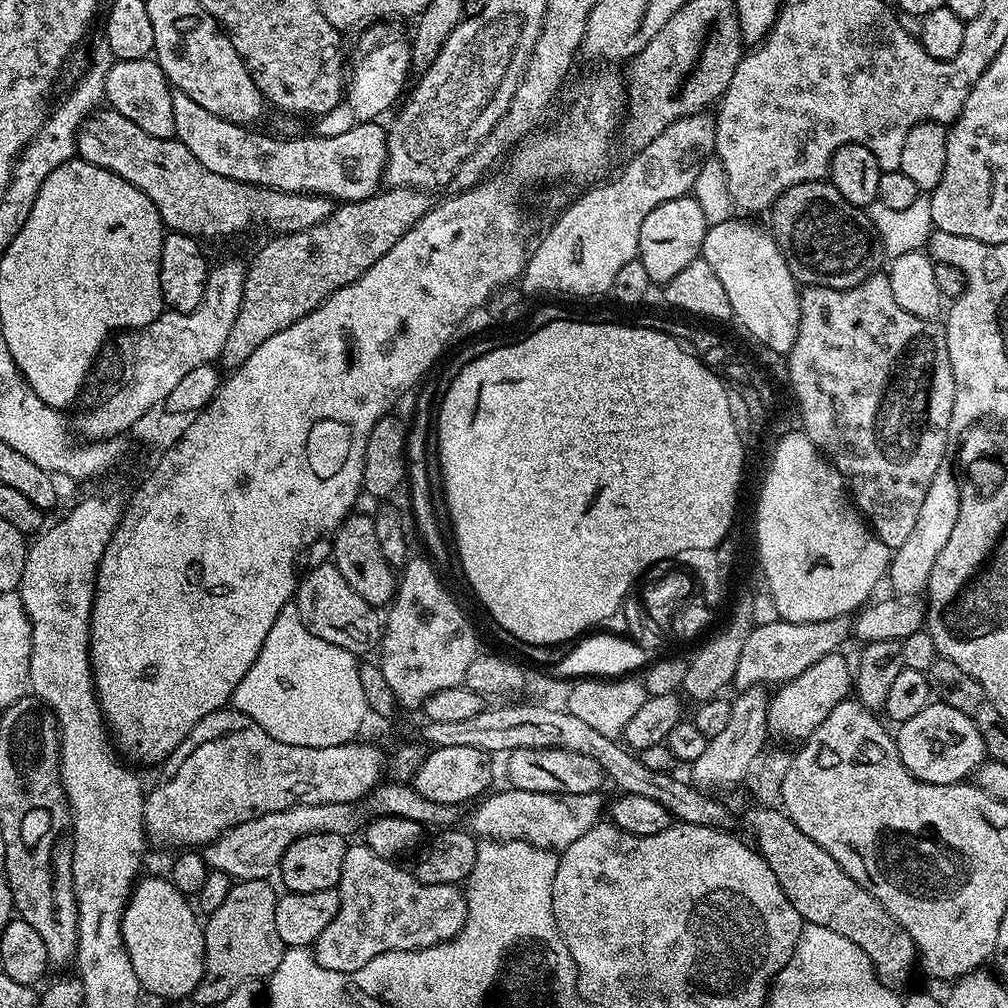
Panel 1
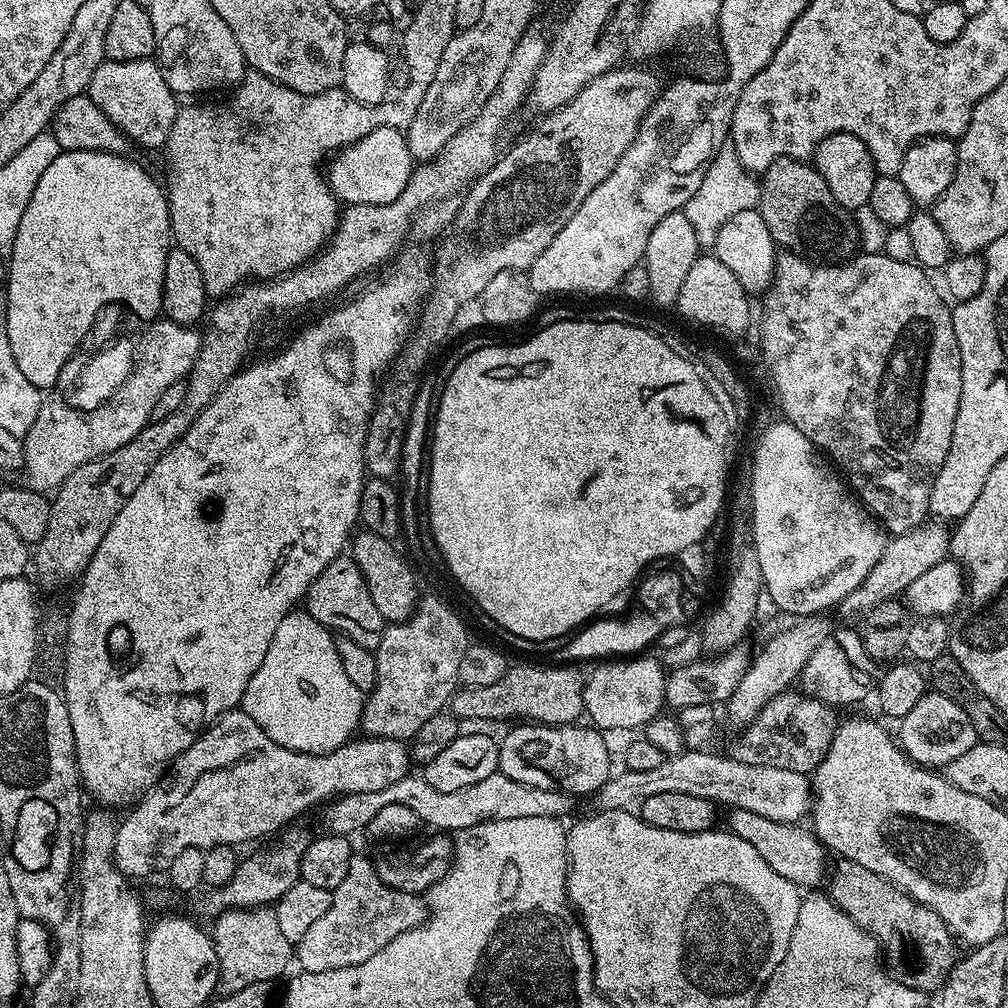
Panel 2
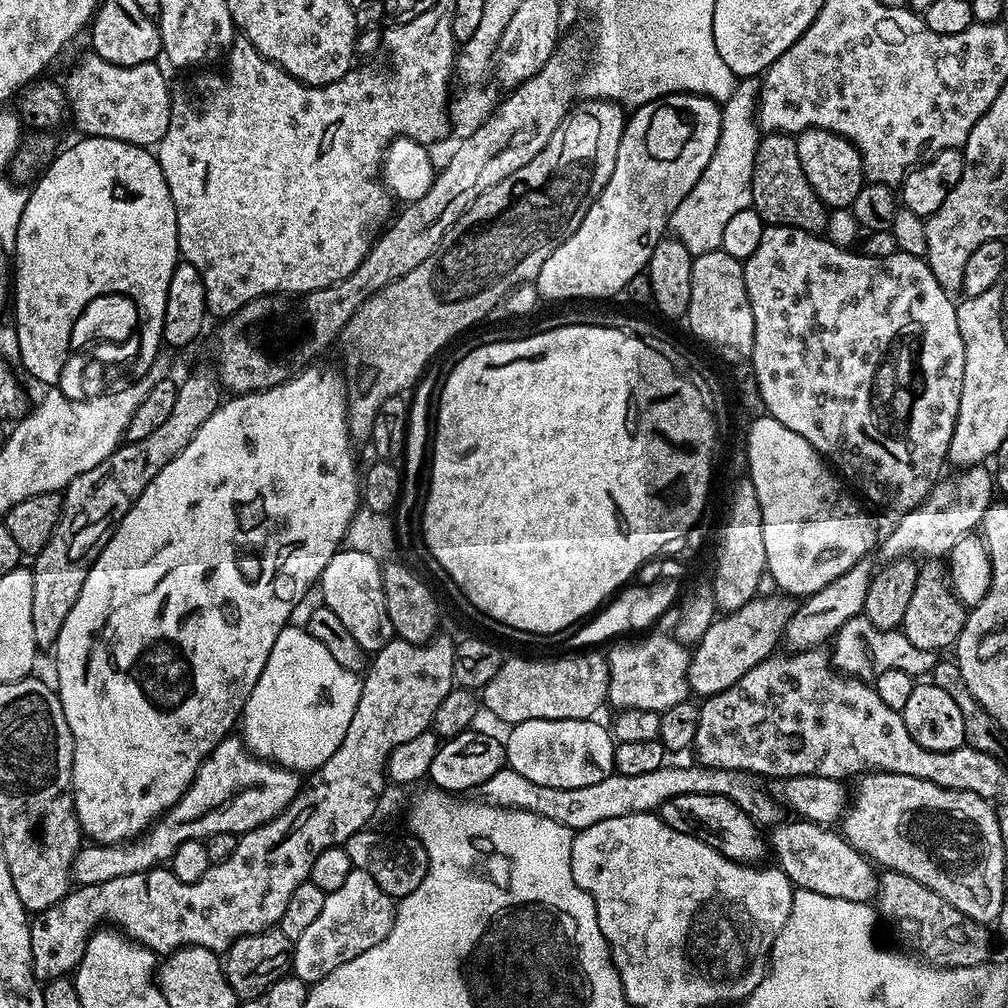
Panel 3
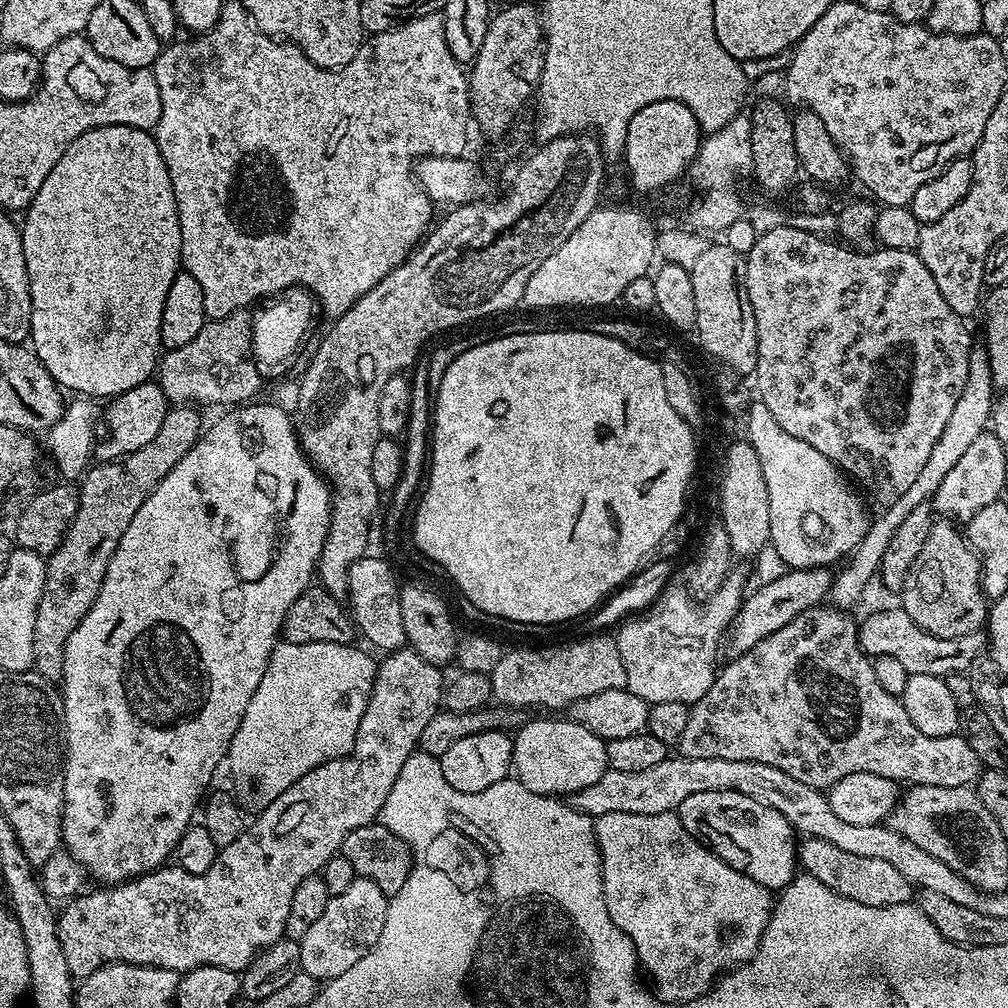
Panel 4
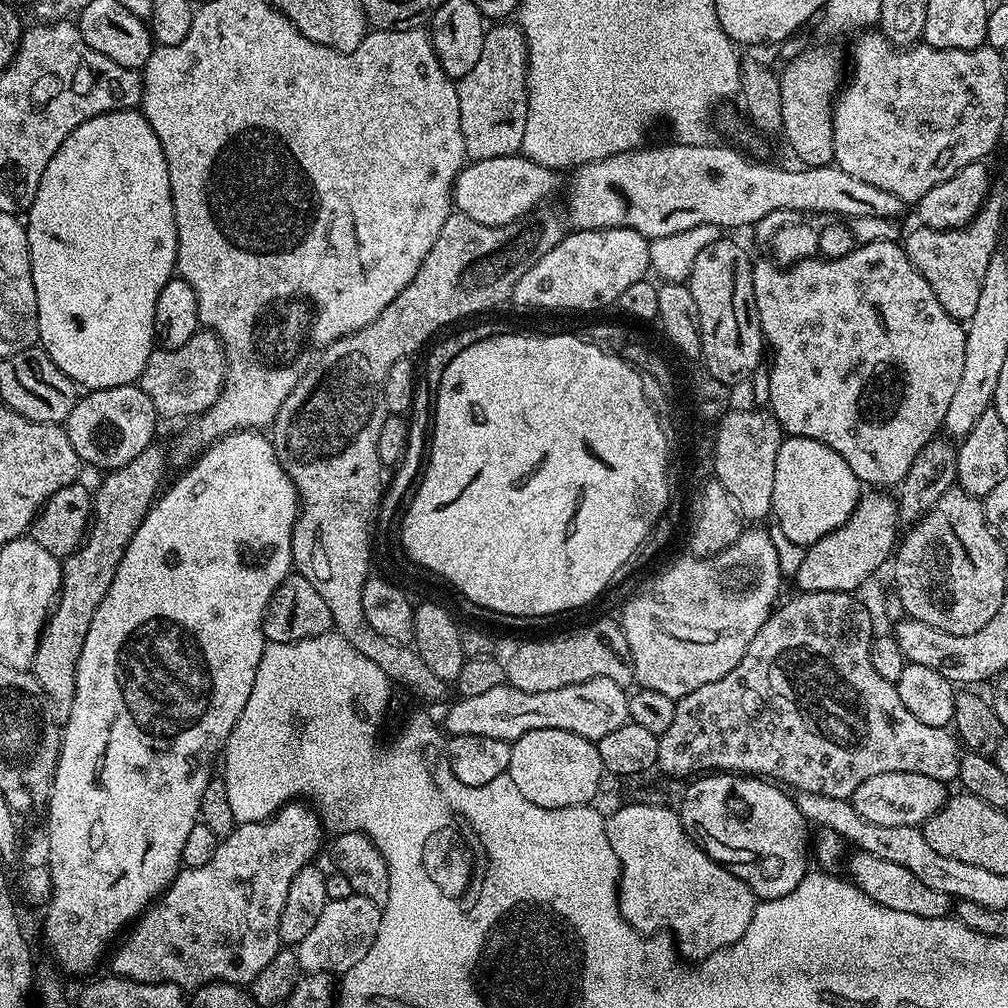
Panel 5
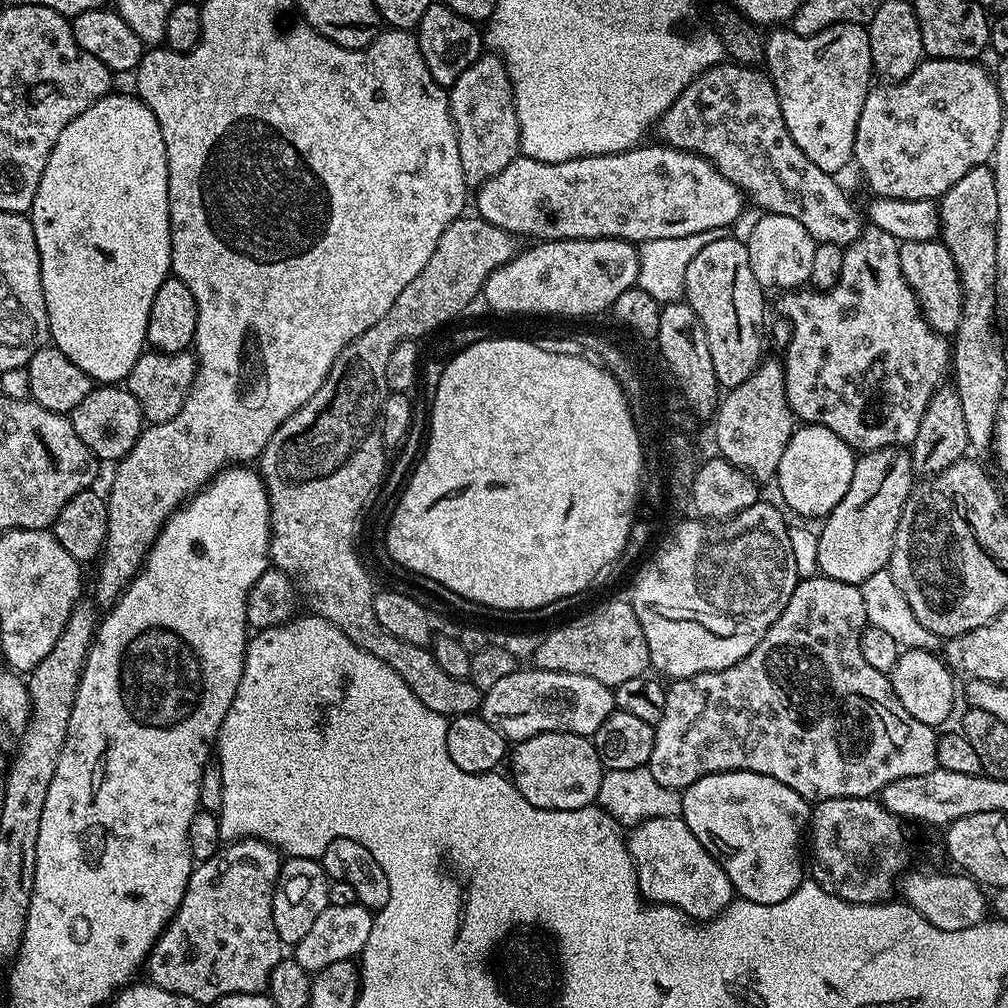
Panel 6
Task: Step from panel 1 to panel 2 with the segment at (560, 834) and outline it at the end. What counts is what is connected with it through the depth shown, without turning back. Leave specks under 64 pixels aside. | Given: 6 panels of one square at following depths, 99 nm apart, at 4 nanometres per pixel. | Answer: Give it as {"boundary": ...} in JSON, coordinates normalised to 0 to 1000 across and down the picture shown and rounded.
{"boundary":[[[680,744],[659,753],[657,760],[650,764],[615,764],[598,778],[594,786],[590,787],[591,802],[594,805],[613,804],[614,802],[623,804],[634,799],[635,795],[645,792],[648,788],[688,788],[688,792],[700,792],[711,800],[719,803],[735,802],[744,804],[744,808],[756,808],[756,812],[764,812],[764,815],[773,817],[794,817],[795,814],[805,807],[806,804],[806,779],[803,771],[796,766],[788,764],[776,764],[772,760],[752,760],[751,758],[741,758],[732,756],[725,748],[713,750],[707,744]]]}

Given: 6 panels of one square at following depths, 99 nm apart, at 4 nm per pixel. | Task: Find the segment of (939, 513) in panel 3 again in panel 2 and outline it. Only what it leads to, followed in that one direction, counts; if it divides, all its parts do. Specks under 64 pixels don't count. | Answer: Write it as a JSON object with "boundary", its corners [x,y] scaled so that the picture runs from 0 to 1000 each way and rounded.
{"boundary":[[[918,518],[910,524],[904,524],[902,528],[897,528],[893,532],[885,532],[880,537],[875,546],[875,554],[859,569],[859,573],[839,593],[835,593],[831,600],[834,616],[845,617],[845,614],[856,613],[864,607],[867,601],[875,597],[892,592],[907,577],[907,573],[912,573],[914,569],[919,569],[923,562],[927,562],[932,556],[938,555],[942,548],[942,528],[936,519]]]}

